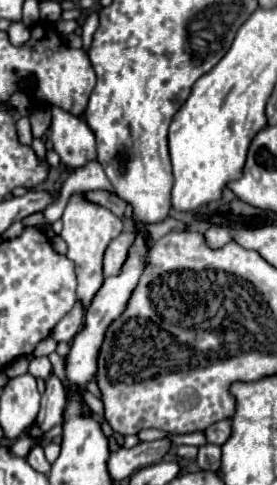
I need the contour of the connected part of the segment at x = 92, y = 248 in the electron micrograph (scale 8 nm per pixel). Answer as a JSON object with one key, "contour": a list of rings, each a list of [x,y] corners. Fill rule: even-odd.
{"contour":[[[76,193],[76,195],[70,197],[70,201],[64,209],[64,215],[62,215],[62,223],[64,223],[64,229],[62,229],[60,235],[68,245],[66,257],[76,265],[78,303],[82,303],[82,307],[88,307],[90,299],[94,299],[94,295],[98,293],[98,287],[102,287],[102,283],[104,283],[102,255],[106,253],[106,247],[110,245],[110,239],[116,239],[122,233],[124,225],[122,225],[122,219],[116,217],[112,211],[108,211],[100,205],[88,203],[82,193]]]}

